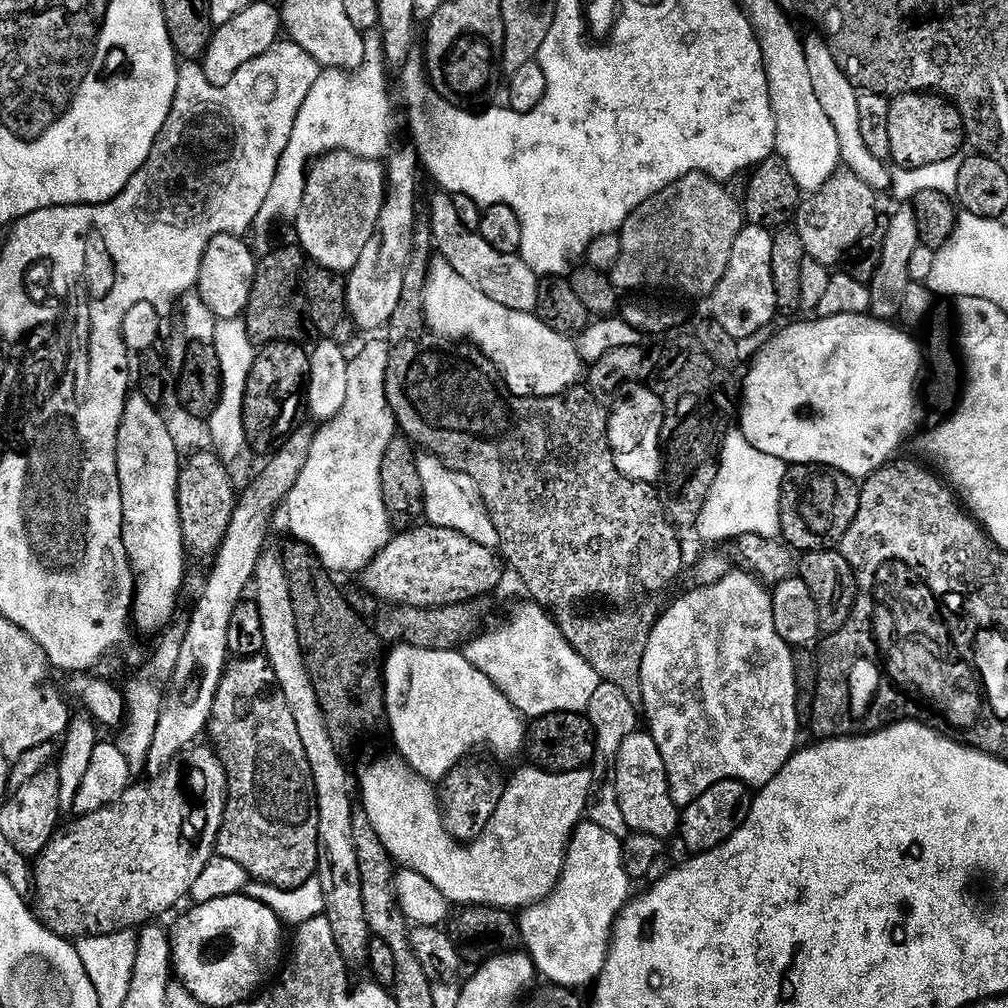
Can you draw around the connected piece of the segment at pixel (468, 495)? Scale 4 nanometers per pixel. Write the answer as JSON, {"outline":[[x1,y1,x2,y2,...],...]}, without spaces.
{"outline":[[431,454,417,455,416,465,422,478,424,516,427,523,435,528,454,530,487,548,499,545,500,535,490,518,488,507,474,478,470,478,465,472,447,468,438,457]]}

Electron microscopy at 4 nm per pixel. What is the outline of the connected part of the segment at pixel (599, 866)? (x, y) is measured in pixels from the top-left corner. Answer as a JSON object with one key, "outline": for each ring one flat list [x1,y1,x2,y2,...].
{"outline":[[581,822,576,825,572,839,568,842,568,857,564,872,556,884,555,891,549,893,537,904,529,904,519,913,520,938,523,947,532,957,537,973,553,985,580,990,583,984,591,985,599,980,606,966,608,946,612,942,612,930,620,911,630,899,630,881,623,866,623,843,621,837,602,830,602,826]]}

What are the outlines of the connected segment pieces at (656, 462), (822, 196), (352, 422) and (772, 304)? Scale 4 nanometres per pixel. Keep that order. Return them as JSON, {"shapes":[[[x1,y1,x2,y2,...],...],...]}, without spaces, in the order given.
{"shapes":[[[648,386,633,387,628,394,625,400,617,399,610,408,608,417,610,450,614,454,618,470,622,470,626,478,656,484,662,476,664,402,660,399,660,395]],[[838,170,817,192,805,195,794,217,796,233,804,243,805,257,820,264,839,265,846,250,850,250,850,246,854,246,854,242,858,242,858,238,876,223,876,192,873,185,864,182,851,170]],[[372,338,368,345,361,350,357,356,353,355,348,362,348,381,346,382,346,402,342,405,342,410,335,418,327,421,323,425,321,432,317,431,312,437,312,446,310,454,306,460,306,466,302,468,302,478,297,484,292,487,286,501,286,509,288,508,288,524,292,527,291,535,295,539,303,541,316,551,324,568,328,569,329,573,337,574,336,572,356,572,361,573,371,564,371,560,388,545,388,541,394,535,393,521,390,519,384,499,382,498,382,482,380,475,382,474,382,454,386,450,386,446,390,446,390,442,397,439,398,425,396,416,392,412,392,407,388,405,388,395,386,394,386,370,388,369,388,353,389,345,384,345,382,341,376,340,380,338]],[[757,224,744,227,734,242,726,274,722,274,722,282,718,282,710,297,710,316,741,342,747,341,747,336,752,336,766,327,775,318,776,312,778,313,772,269,772,238,773,233,769,229,760,228]]]}

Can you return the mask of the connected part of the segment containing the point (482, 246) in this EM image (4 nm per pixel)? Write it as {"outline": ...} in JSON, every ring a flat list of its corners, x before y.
{"outline":[[443,190,437,193,432,200,432,209,428,212,432,219,432,236,436,239,437,250,440,251,437,253,446,262,450,262,450,266,454,266,454,270,458,270,458,274,462,274,462,278,470,282,470,286,482,290,486,298,494,298,494,302,502,302,502,306,510,310,535,313,540,289,536,272,530,270,530,266,526,266,519,255,511,256,494,250,490,242,482,239,479,231,462,226,462,218,458,218,458,210,454,210,452,196]]}

